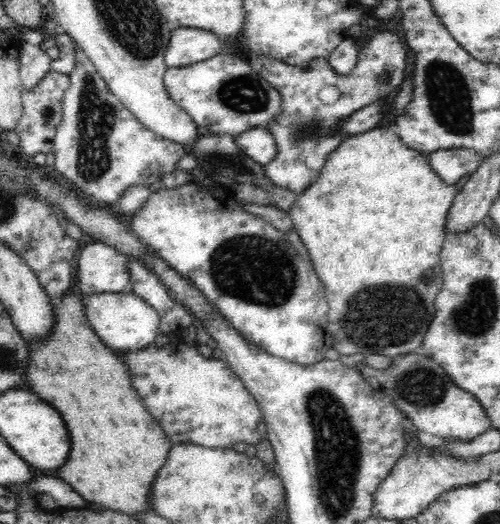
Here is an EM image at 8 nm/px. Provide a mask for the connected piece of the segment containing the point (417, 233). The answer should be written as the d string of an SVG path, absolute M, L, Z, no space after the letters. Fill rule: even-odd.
M384 122L377 128L359 135L351 135L343 139L340 146L332 151L321 168L319 175L305 191L297 194L288 214L292 219L292 228L303 240L314 272L323 282L325 295L328 299L328 320L326 332L332 338L332 347L342 355L355 355L355 353L376 353L395 358L413 351L420 351L422 339L433 321L436 309L434 301L441 289L444 275L440 268L440 255L446 236L446 221L457 190L441 179L429 165L425 153L407 147L394 130L394 124Z

